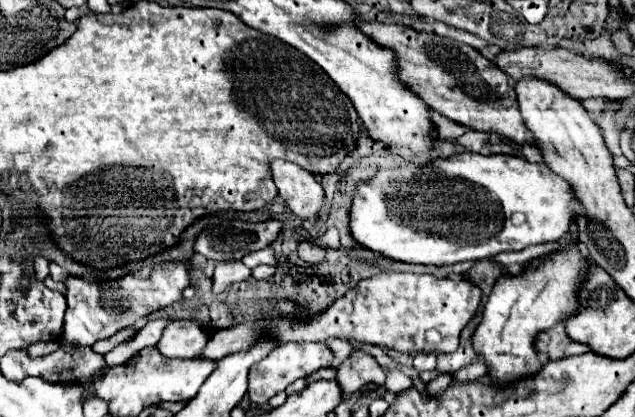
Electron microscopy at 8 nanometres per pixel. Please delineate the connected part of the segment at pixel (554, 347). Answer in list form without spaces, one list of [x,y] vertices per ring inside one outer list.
[[[558,323],[556,327],[552,327],[548,331],[542,331],[536,337],[536,349],[540,353],[546,353],[550,361],[564,359],[564,357],[572,357],[572,355],[580,355],[580,353],[588,353],[590,351],[588,345],[578,343],[578,341],[572,341],[566,335],[562,323]]]

